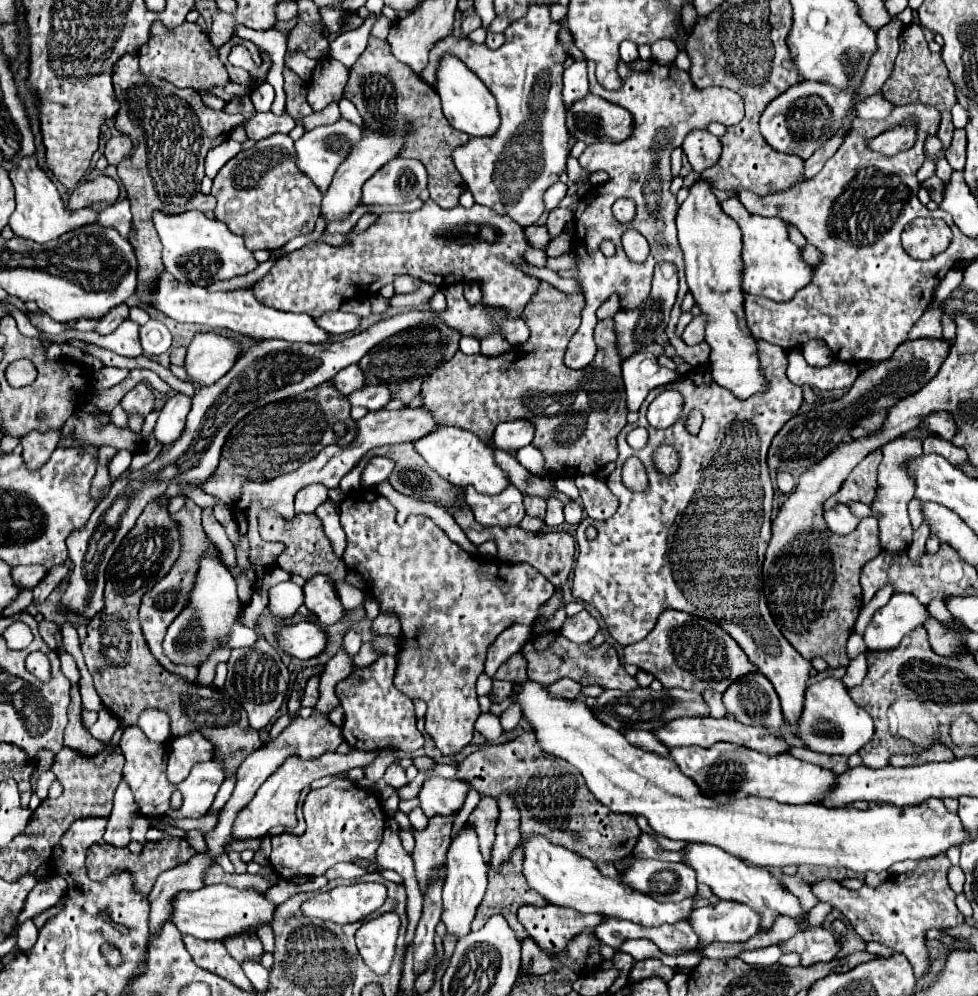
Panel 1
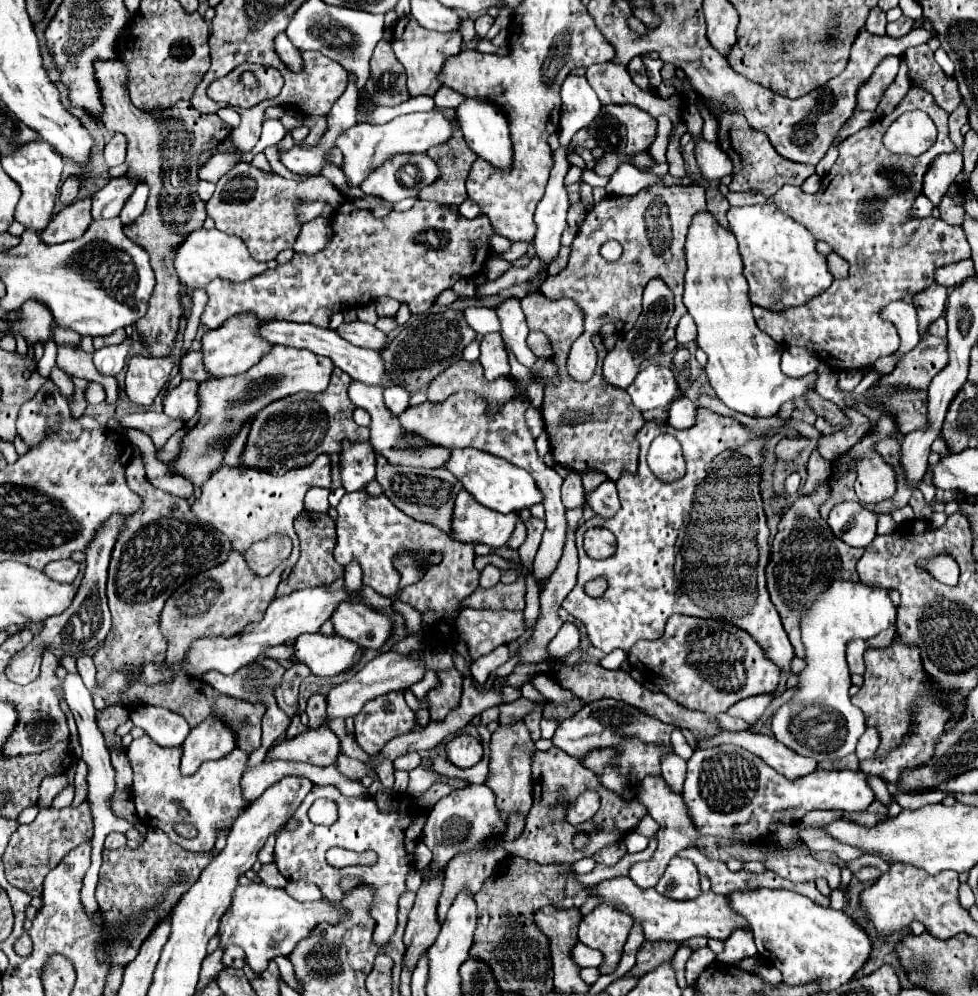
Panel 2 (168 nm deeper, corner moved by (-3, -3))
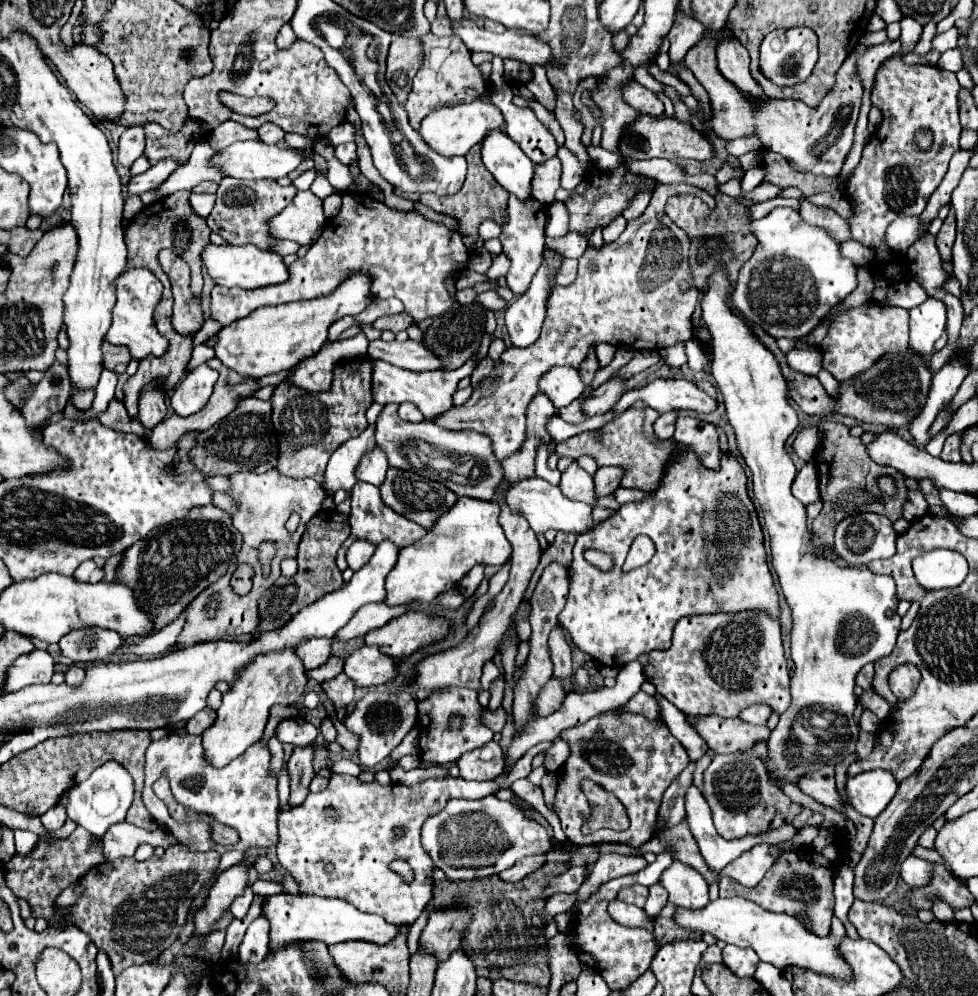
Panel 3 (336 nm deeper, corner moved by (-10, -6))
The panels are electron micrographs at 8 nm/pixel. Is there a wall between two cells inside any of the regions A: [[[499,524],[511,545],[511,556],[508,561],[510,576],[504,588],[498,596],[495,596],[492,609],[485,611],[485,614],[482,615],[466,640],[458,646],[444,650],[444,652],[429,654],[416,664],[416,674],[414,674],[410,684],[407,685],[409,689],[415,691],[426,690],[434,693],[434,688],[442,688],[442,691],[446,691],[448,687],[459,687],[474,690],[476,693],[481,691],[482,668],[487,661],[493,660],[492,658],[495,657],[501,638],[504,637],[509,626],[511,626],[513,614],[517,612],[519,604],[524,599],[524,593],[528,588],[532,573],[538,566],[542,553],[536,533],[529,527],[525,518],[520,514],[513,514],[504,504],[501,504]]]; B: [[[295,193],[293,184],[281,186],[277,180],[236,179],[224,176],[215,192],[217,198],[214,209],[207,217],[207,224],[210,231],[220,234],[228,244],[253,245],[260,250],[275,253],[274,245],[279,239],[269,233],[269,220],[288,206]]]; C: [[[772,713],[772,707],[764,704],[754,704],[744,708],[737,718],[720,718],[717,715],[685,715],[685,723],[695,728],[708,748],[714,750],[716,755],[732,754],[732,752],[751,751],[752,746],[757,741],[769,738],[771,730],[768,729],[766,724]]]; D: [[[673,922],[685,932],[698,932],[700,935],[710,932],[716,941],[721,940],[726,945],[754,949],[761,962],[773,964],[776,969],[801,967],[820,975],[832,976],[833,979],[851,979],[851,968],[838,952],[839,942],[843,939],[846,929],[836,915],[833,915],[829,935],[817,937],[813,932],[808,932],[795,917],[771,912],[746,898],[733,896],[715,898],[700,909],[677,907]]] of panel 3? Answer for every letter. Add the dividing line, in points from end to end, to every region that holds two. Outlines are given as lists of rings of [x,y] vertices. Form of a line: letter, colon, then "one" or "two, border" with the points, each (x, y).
A: one
B: one
C: two, border (737, 718), (739, 717), (752, 724), (765, 725)
D: one

